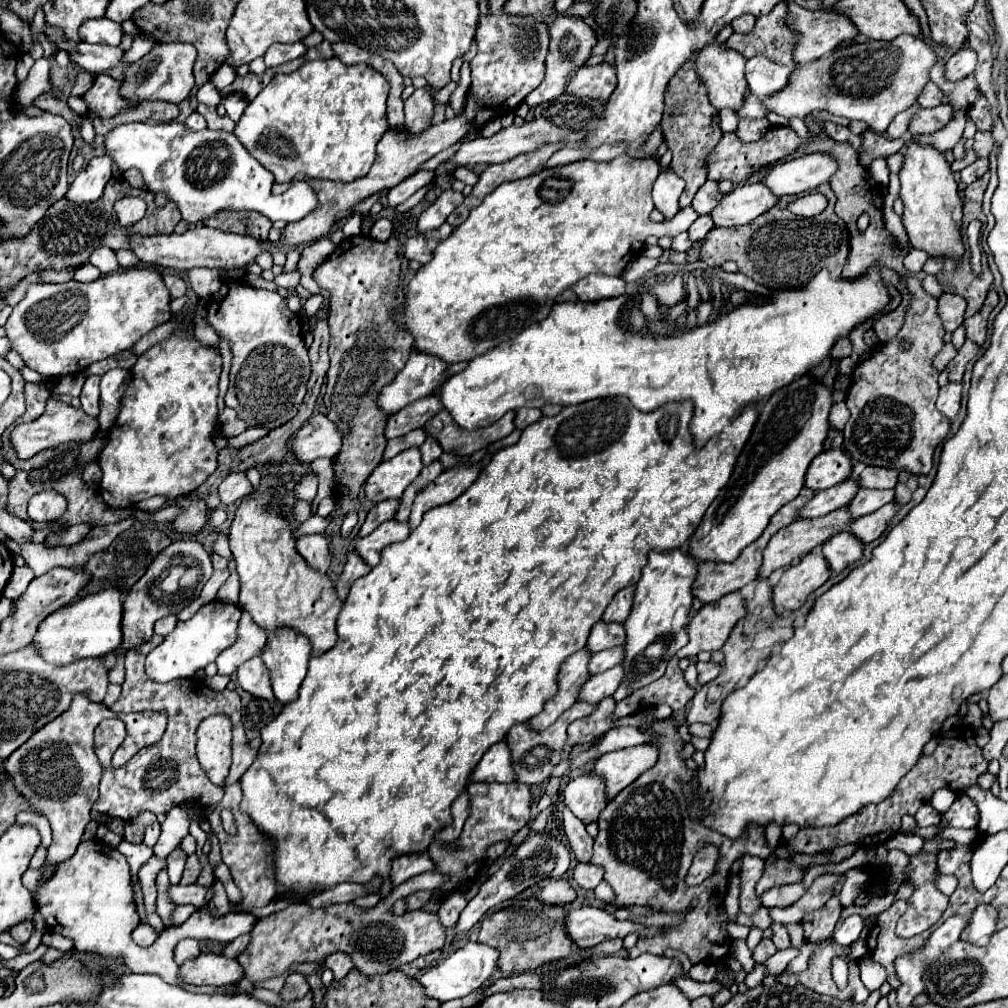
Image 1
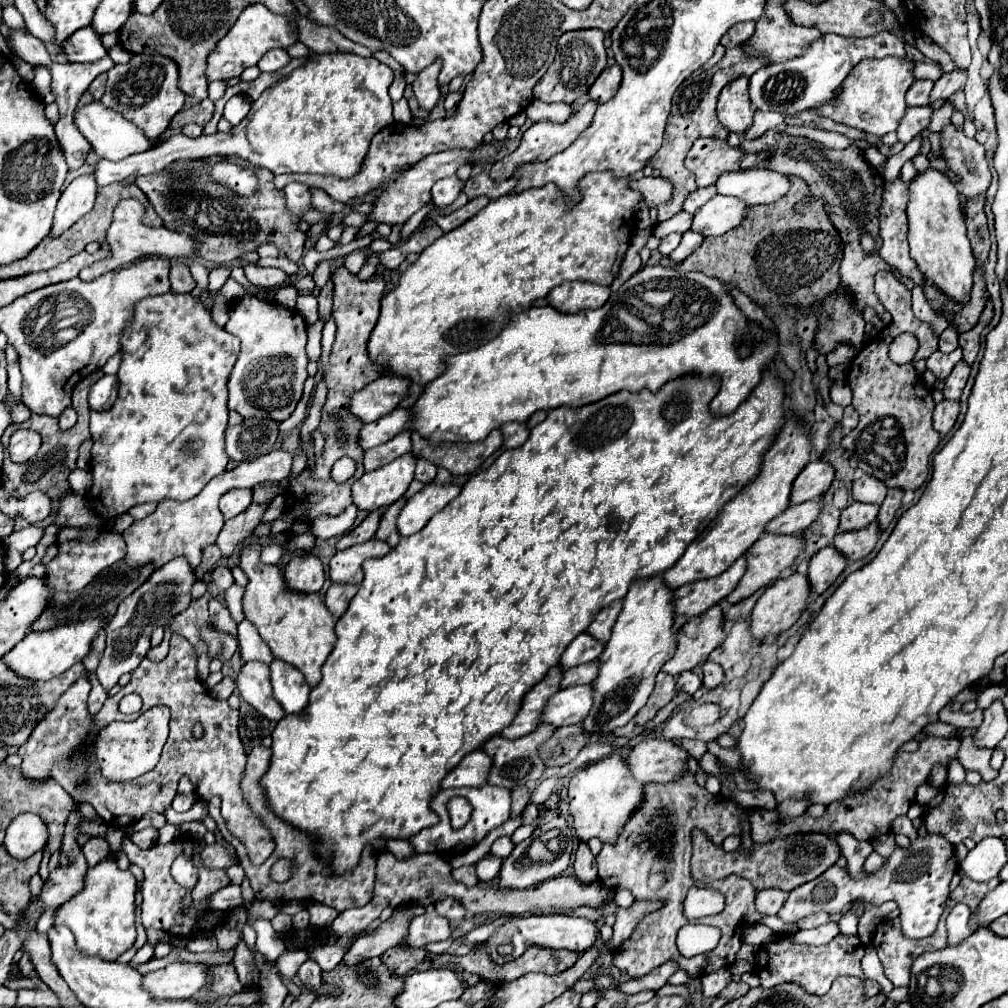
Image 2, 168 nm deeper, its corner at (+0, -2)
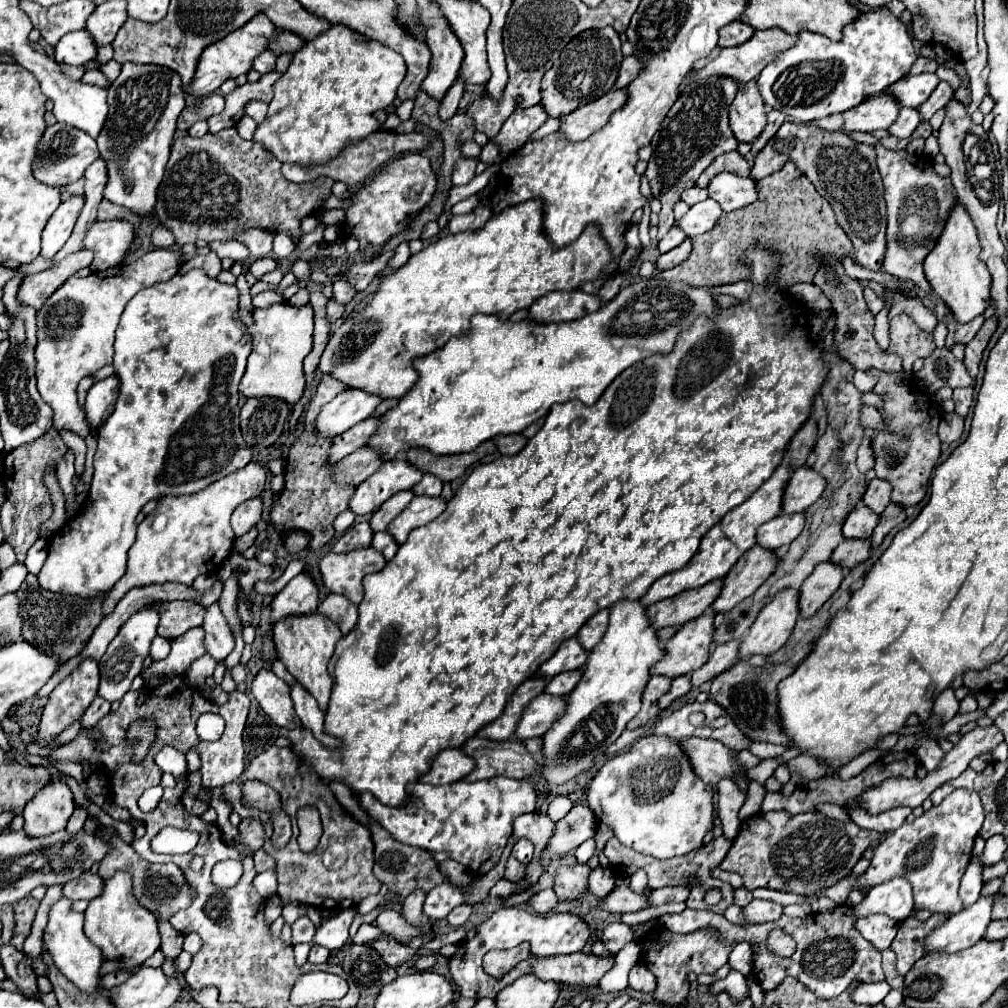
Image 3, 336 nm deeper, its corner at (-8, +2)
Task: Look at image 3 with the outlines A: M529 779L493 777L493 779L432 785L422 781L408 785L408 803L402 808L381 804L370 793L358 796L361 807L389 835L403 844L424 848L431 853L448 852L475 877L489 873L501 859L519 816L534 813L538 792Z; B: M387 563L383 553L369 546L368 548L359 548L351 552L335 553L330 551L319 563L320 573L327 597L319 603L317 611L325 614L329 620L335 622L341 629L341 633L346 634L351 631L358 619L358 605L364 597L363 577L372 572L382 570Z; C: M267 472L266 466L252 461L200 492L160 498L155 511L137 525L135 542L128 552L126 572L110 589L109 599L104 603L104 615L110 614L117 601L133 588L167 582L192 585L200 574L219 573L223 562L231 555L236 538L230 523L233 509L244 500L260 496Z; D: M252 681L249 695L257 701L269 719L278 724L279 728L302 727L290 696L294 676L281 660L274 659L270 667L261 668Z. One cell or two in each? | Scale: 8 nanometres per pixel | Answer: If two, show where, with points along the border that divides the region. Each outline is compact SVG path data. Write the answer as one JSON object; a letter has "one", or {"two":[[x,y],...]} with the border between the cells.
{"A":"one","B":{"two":[[327,593],[342,593],[357,605]]},"C":"one","D":{"two":[[270,666],[279,677],[289,685]]}}

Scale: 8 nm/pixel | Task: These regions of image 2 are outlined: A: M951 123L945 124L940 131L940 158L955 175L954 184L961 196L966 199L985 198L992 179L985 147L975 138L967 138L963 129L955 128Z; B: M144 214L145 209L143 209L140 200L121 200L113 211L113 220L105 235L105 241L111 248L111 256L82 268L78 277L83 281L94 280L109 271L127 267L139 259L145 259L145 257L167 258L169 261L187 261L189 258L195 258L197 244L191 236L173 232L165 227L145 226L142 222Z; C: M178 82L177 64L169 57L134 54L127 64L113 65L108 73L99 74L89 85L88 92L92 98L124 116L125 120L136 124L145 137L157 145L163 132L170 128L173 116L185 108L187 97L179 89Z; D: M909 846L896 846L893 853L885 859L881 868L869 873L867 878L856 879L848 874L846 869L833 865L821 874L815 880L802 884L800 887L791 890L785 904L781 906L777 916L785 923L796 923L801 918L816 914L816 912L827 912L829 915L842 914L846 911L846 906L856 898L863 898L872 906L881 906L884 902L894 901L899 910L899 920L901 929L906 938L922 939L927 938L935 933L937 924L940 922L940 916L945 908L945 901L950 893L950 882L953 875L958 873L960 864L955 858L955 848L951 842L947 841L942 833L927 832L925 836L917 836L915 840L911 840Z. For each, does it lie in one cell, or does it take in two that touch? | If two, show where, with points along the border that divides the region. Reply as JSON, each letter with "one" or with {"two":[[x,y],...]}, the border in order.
{"A":"one","B":"one","C":{"two":[[108,73],[105,80],[105,88],[100,99]]},"D":"one"}

